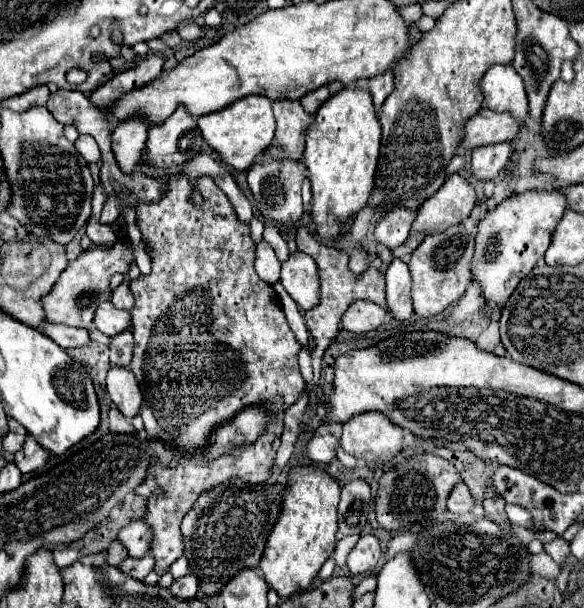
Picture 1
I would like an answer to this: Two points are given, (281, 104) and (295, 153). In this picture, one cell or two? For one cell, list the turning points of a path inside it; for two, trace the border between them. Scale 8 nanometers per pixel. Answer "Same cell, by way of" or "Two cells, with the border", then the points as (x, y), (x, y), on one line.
Same cell, by way of (294, 137)

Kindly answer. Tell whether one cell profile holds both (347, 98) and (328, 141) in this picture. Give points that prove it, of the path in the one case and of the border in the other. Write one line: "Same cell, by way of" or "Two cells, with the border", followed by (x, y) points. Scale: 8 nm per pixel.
Same cell, by way of (357, 112), (341, 149)

